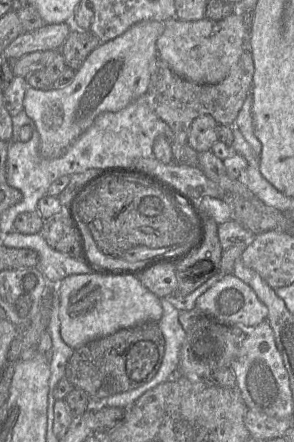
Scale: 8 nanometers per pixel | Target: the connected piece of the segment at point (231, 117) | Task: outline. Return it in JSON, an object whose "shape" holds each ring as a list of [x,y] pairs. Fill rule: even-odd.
{"shape":[[[245,49],[238,62],[227,77],[217,84],[197,84],[176,75],[168,65],[158,57],[151,62],[148,88],[144,95],[149,107],[172,130],[174,140],[171,144],[174,161],[174,144],[180,147],[188,144],[188,133],[192,121],[200,115],[211,115],[218,124],[232,126],[244,101],[251,91],[254,63],[249,49]]]}

